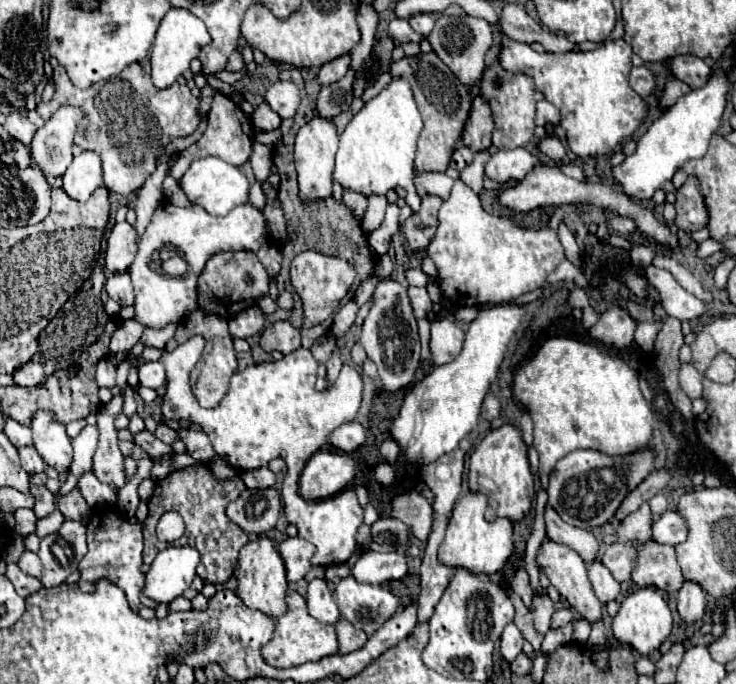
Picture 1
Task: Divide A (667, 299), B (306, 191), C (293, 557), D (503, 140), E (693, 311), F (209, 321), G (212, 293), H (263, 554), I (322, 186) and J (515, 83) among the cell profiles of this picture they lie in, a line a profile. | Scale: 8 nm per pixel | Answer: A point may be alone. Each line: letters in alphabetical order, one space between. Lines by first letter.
A E
B I
C
D J
F
G
H

